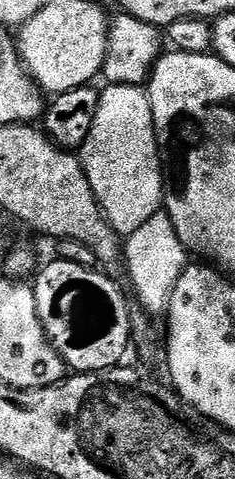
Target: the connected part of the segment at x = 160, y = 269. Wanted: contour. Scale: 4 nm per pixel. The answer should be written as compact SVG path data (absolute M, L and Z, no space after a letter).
M161 209L141 229L126 236L125 246L121 251L122 262L127 262L127 275L131 278L131 287L139 298L139 303L148 316L166 316L167 306L171 300L173 289L181 277L181 273L189 266L187 247L177 237L177 229L173 229L173 221L166 210Z

